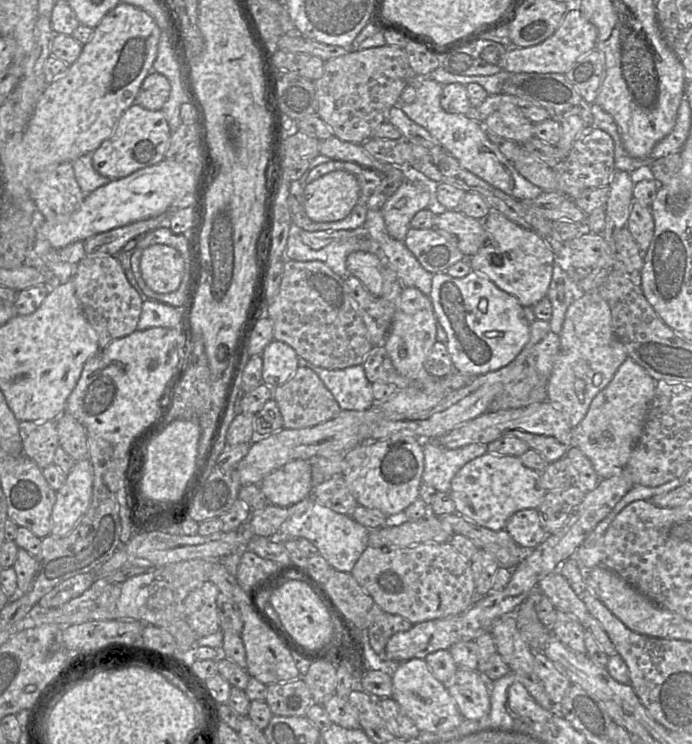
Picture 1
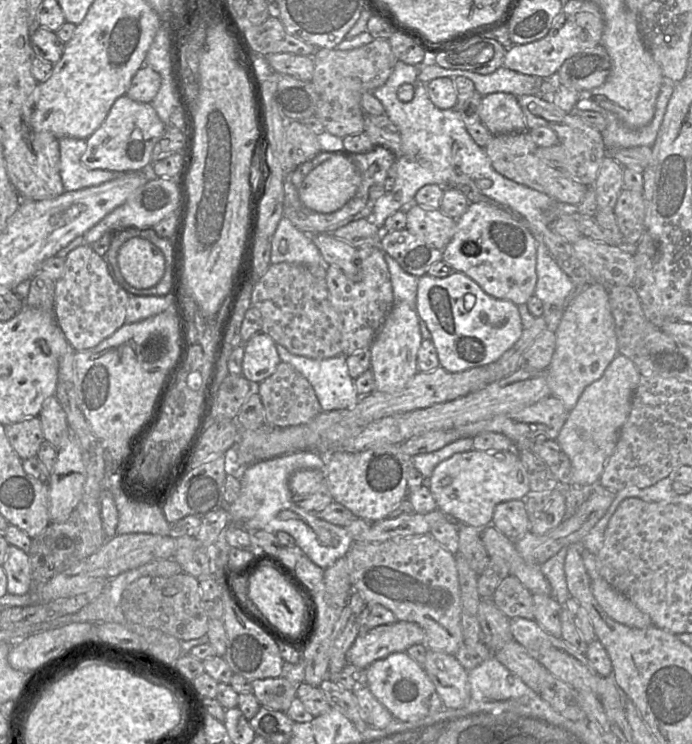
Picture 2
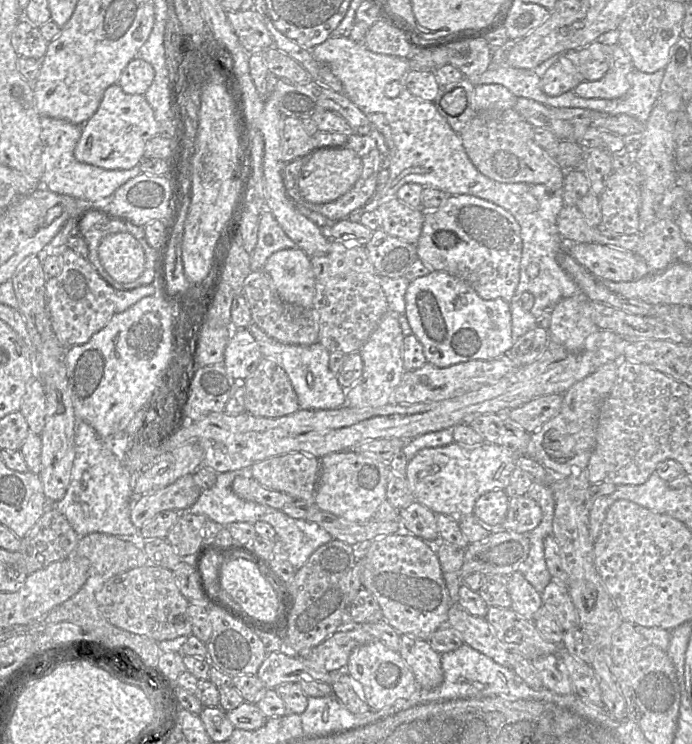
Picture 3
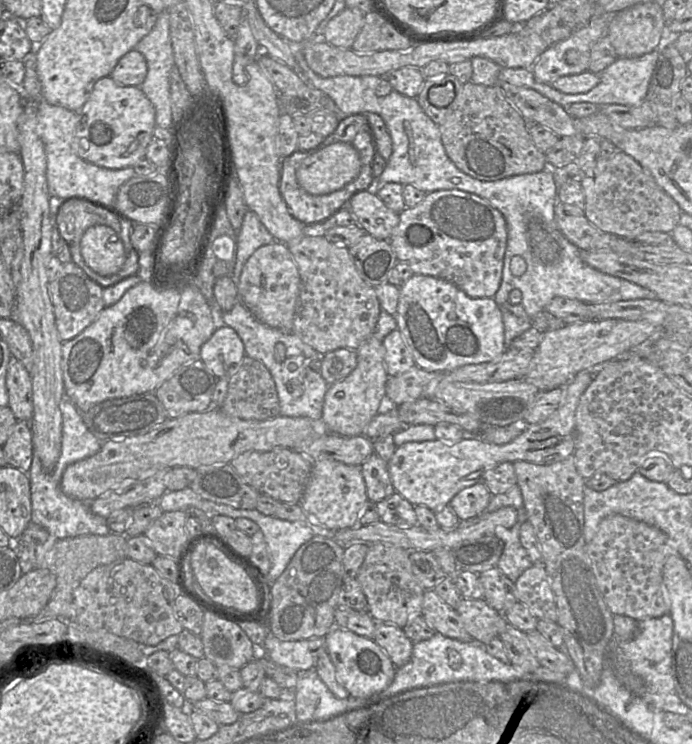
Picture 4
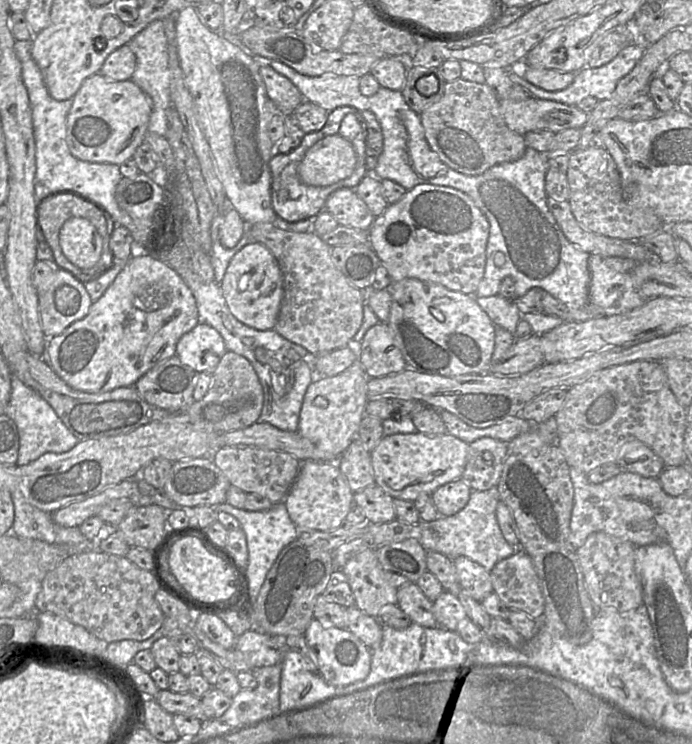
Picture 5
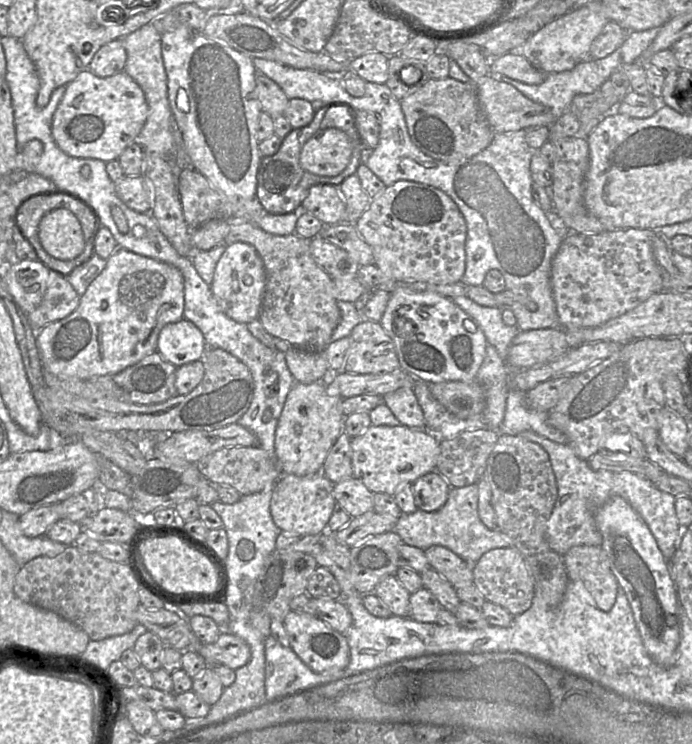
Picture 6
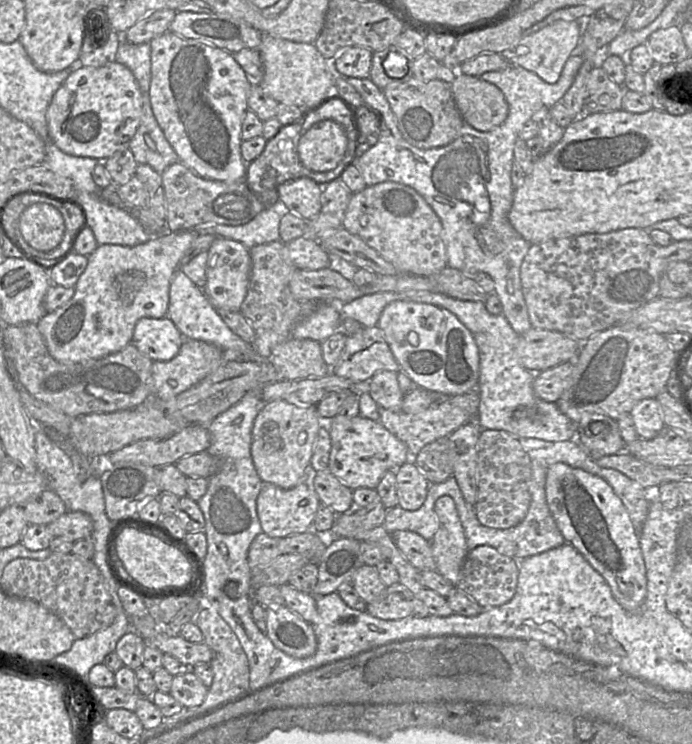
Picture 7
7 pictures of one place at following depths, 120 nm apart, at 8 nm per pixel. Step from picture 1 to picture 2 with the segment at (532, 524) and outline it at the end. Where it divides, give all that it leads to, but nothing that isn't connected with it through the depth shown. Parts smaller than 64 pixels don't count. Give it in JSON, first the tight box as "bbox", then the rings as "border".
{"bbox":[491,500,530,541],"border":[[[510,500],[496,505],[491,525],[512,541],[530,532],[529,519],[523,500]]]}

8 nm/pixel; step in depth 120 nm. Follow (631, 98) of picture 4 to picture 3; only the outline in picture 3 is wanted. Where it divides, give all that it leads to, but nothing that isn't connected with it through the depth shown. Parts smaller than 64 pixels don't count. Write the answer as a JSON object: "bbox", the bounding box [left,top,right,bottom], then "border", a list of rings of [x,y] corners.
{"bbox":[547,70,664,123],"border":[[[633,70],[628,75],[630,88],[627,93],[616,99],[583,98],[568,91],[558,96],[550,96],[547,105],[553,107],[588,108],[608,114],[627,114],[645,123],[659,101],[660,85],[664,70],[644,73]]]}

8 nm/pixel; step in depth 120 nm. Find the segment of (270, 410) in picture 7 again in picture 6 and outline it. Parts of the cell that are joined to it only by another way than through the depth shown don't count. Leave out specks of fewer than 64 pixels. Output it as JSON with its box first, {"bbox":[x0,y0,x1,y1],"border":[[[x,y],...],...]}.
{"bbox":[274,380,346,476],"border":[[[324,380],[296,383],[290,390],[279,417],[274,439],[274,456],[283,474],[310,476],[322,471],[326,457],[344,433],[346,415],[337,389]]]}

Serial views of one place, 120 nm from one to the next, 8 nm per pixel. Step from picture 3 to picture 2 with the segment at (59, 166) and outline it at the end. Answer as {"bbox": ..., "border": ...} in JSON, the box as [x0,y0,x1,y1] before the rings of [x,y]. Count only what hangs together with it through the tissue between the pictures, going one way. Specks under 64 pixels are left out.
{"bbox":[59,139,127,191],"border":[[[59,139],[60,174],[66,191],[80,190],[120,178],[127,172],[87,168],[81,158],[87,149],[85,139]]]}

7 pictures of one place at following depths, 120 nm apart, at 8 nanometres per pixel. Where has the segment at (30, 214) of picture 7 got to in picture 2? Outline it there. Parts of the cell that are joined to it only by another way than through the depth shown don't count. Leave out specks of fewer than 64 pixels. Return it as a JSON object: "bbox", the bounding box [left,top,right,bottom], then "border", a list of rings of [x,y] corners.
{"bbox":[117,237,167,289],"border":[[[132,237],[120,246],[117,263],[124,280],[139,289],[154,287],[167,271],[161,249],[140,237]]]}

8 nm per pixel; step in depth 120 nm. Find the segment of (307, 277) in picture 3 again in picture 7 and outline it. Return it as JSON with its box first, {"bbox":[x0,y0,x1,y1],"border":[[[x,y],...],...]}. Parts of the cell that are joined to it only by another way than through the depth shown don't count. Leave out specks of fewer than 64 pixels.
{"bbox":[203,237,251,311],"border":[[[217,237],[208,249],[206,264],[206,284],[203,288],[207,297],[216,309],[240,311],[247,295],[251,256],[249,249],[241,242],[224,237]]]}

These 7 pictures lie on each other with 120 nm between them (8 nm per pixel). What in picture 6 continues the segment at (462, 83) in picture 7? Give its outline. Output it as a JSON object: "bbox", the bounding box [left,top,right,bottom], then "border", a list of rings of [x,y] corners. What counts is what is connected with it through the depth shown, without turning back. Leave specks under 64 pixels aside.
{"bbox":[472,76,557,133],"border":[[[484,76],[472,81],[476,87],[479,105],[495,133],[506,133],[540,126],[550,127],[557,119],[549,108],[529,99],[508,83],[498,81],[492,76]]]}

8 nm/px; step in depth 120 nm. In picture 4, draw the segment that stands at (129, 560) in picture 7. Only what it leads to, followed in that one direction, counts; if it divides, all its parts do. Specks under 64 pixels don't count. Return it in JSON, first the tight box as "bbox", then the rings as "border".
{"bbox":[190,542,264,613],"border":[[[202,542],[190,557],[191,568],[203,593],[211,600],[247,613],[258,613],[264,605],[264,593],[248,568],[215,546]]]}

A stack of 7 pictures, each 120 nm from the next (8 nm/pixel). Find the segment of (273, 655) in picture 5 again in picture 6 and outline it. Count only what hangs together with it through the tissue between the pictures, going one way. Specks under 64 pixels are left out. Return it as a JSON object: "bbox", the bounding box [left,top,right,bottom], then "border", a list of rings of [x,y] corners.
{"bbox":[197,632,251,670],"border":[[[222,632],[214,643],[203,644],[197,652],[209,665],[223,665],[233,670],[246,665],[251,657],[247,642],[228,632]]]}

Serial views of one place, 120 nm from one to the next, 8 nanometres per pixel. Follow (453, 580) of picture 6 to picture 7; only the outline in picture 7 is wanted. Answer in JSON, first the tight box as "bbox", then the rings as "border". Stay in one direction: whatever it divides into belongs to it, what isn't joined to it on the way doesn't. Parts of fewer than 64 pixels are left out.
{"bbox":[391,531,436,571],"border":[[[396,531],[391,535],[395,545],[407,561],[419,571],[436,571],[430,542],[410,531]]]}

